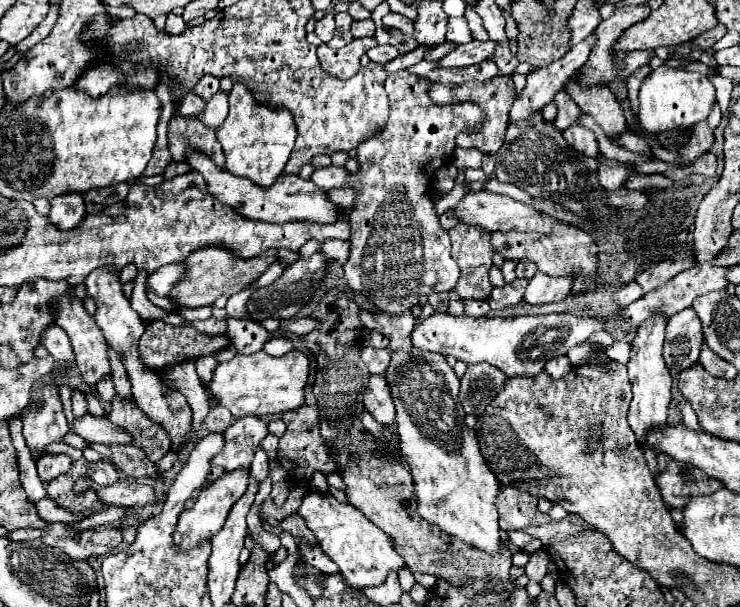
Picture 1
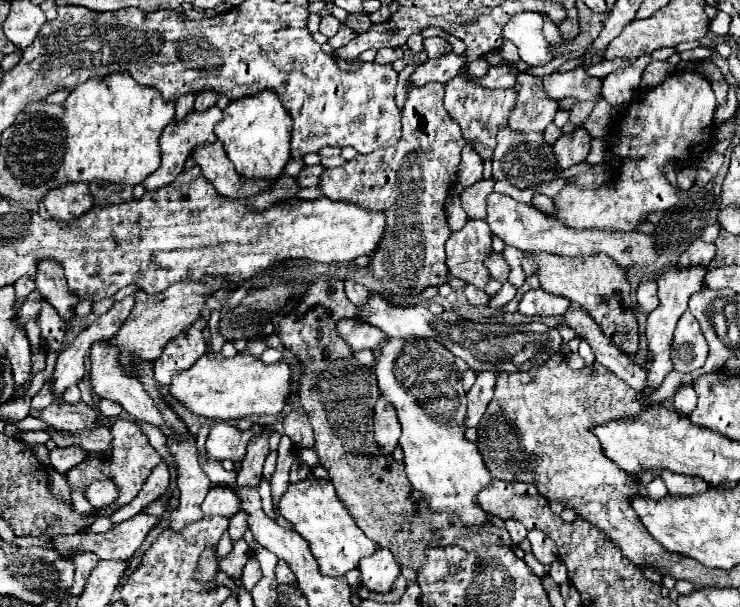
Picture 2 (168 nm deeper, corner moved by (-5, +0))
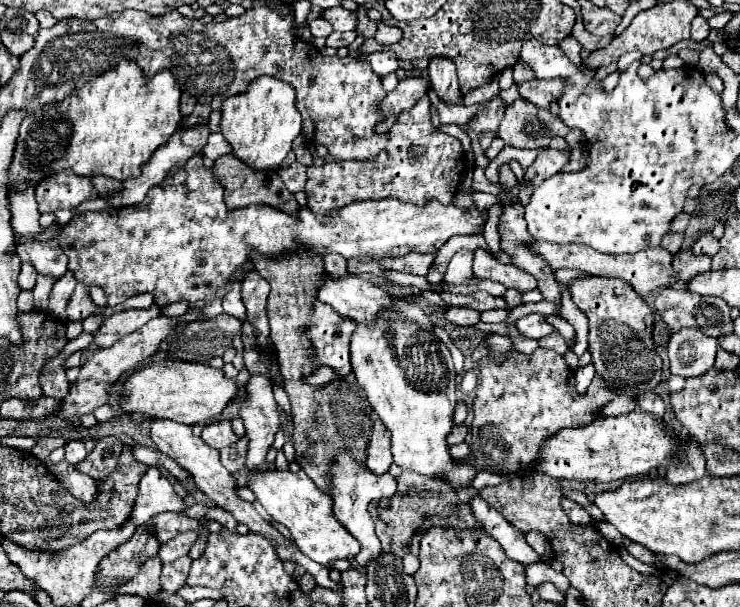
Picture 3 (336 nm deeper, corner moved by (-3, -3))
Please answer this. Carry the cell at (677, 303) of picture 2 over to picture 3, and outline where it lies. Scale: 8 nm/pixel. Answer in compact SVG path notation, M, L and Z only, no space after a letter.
M682 249L676 255L672 255L672 265L678 275L678 283L672 285L672 289L686 289L688 279L710 269L710 257L708 255L694 255L692 251Z

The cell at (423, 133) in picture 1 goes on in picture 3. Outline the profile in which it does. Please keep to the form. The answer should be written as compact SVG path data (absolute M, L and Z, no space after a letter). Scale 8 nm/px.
M424 95L412 109L400 113L390 127L390 141L380 155L364 161L332 161L322 167L310 165L306 169L308 181L304 187L308 207L312 211L328 215L334 207L344 207L354 201L394 197L404 203L428 203L432 199L442 205L452 203L462 173L466 169L464 151L458 139L432 127L430 123L430 99Z

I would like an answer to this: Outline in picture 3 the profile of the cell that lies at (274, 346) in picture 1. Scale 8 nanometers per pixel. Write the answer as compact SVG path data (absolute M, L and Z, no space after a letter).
M252 375L246 383L246 393L248 399L238 413L250 439L246 465L248 469L256 469L264 465L266 453L272 447L274 435L280 425L280 415L272 395L270 379L266 375Z

